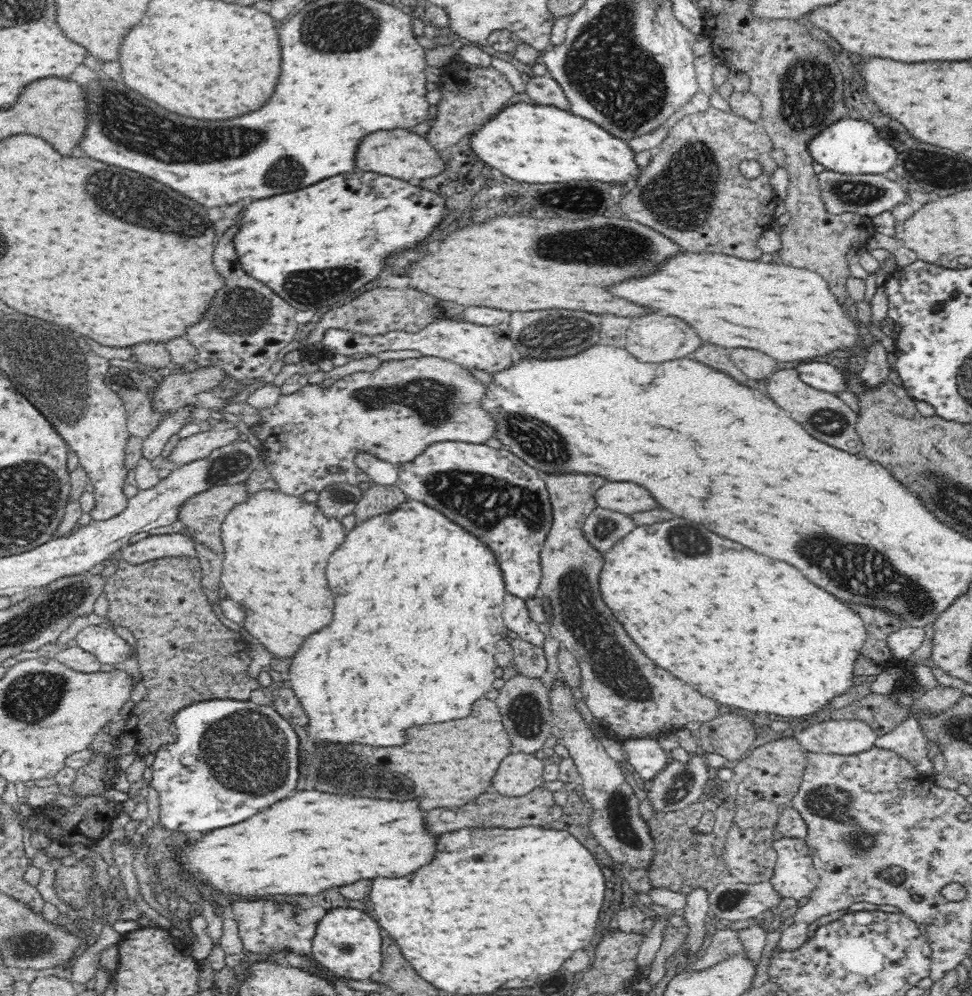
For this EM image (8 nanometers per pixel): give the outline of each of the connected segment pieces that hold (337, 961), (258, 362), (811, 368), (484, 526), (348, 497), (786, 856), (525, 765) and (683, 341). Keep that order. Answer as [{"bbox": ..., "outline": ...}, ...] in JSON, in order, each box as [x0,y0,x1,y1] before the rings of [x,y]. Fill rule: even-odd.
[{"bbox":[311,907,383,980],"outline":[[[338,907],[328,910],[328,914],[316,926],[316,934],[311,944],[312,957],[337,976],[369,980],[374,972],[383,968],[382,930],[376,922],[360,909]]]},{"bbox":[183,226,298,383],"outline":[[[232,226],[218,240],[214,250],[214,266],[226,280],[224,288],[216,292],[216,298],[206,309],[206,316],[198,324],[190,326],[183,336],[196,348],[194,361],[198,366],[217,366],[228,377],[244,383],[269,375],[268,370],[278,360],[280,350],[293,340],[298,330],[298,310],[262,282],[244,274],[232,242],[236,232],[238,226]]]},{"bbox":[796,362,848,392],"outline":[[[801,362],[796,366],[798,378],[820,391],[830,392],[848,392],[848,383],[845,374],[837,367],[824,362]]]},{"bbox":[397,441,553,601],"outline":[[[444,441],[426,447],[420,455],[409,463],[402,463],[397,467],[397,485],[408,499],[420,500],[440,512],[444,512],[450,520],[466,528],[470,534],[484,540],[490,550],[496,554],[498,567],[502,569],[505,589],[514,596],[525,601],[539,595],[541,581],[540,552],[546,536],[548,536],[553,522],[551,500],[543,477],[538,476],[534,468],[524,464],[508,450],[494,450],[485,444],[467,442]],[[486,470],[494,470],[496,478],[490,476]]]},{"bbox":[317,483,363,518],"outline":[[[348,483],[329,484],[319,492],[317,506],[328,518],[344,518],[355,509],[363,491]]]},{"bbox":[769,836,820,900],"outline":[[[778,836],[773,842],[777,861],[769,881],[774,890],[786,898],[800,900],[810,896],[820,880],[805,838]]]},{"bbox":[492,751,545,797],"outline":[[[514,751],[502,760],[492,786],[496,793],[506,797],[524,796],[545,782],[544,769],[536,756]],[[532,776],[536,776],[536,780],[532,780]]]},{"bbox":[626,314,703,362],"outline":[[[648,314],[634,318],[626,335],[626,349],[634,354],[642,362],[666,362],[680,357],[686,357],[703,344],[696,332],[678,318],[672,316],[660,316],[660,314]]]}]

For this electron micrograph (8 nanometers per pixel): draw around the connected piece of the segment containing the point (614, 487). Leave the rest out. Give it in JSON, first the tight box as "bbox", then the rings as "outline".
{"bbox":[595,481,656,515],"outline":[[[606,481],[596,492],[595,501],[598,507],[631,515],[656,508],[652,496],[638,484],[620,484]]]}

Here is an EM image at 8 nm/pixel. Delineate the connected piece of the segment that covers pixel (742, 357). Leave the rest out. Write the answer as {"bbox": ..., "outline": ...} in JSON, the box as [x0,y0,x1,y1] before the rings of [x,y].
{"bbox":[730,348,778,381],"outline":[[[731,348],[730,360],[747,376],[748,379],[765,381],[772,377],[778,361],[764,352],[750,348]]]}

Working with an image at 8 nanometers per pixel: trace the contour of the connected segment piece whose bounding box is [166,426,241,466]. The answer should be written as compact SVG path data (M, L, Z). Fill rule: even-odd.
M235 426L223 427L218 431L201 430L198 434L180 439L166 459L178 466L190 464L207 457L213 450L238 440L240 434Z

